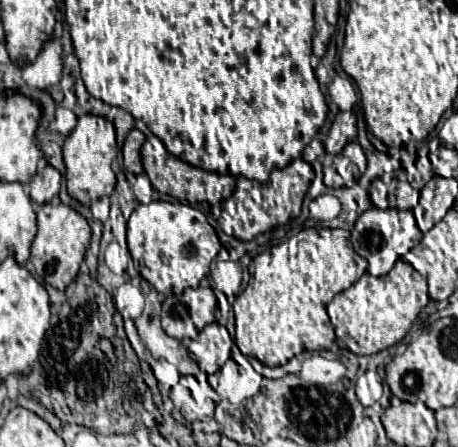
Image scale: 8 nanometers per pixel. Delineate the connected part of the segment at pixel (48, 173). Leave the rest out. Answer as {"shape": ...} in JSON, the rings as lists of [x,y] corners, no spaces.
{"shape":[[[48,164],[44,170],[40,170],[40,172],[28,182],[26,188],[28,188],[30,198],[32,198],[34,202],[38,202],[38,204],[50,202],[50,200],[58,194],[58,190],[60,190],[60,178],[62,178],[60,172]]]}

